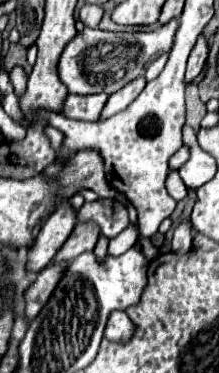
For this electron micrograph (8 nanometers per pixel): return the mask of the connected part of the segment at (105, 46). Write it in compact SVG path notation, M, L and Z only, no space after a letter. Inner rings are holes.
M177 18L165 26L159 26L153 32L103 32L99 28L95 28L95 30L85 28L63 50L61 60L59 60L59 78L71 94L97 94L97 92L113 94L113 92L121 90L123 86L127 86L131 80L143 76L151 62L155 62L163 52L169 52L173 46L175 32L177 32Z

